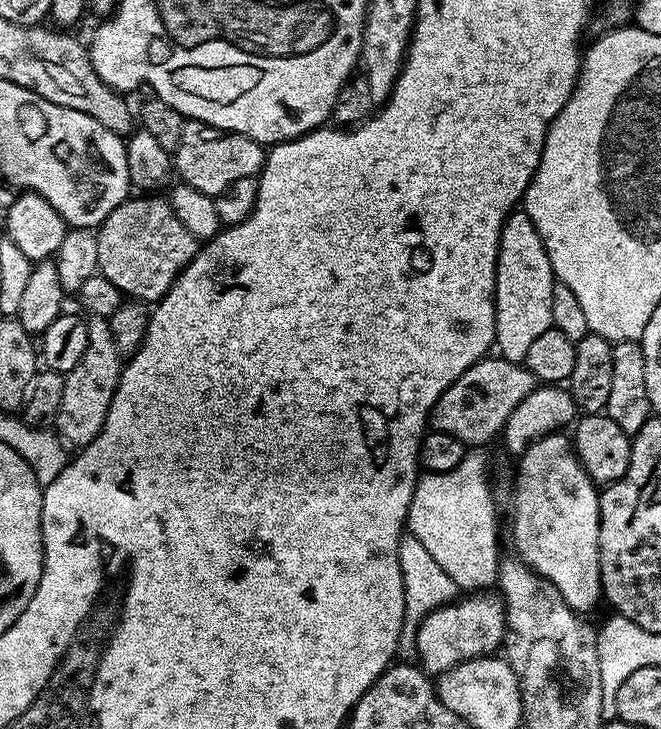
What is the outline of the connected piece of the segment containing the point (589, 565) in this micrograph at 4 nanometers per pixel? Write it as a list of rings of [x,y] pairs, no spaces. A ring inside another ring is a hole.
[[[551,434],[541,436],[539,439],[536,439],[531,444],[529,444],[528,447],[523,451],[522,455],[519,457],[518,461],[520,461],[520,469],[518,469],[516,472],[516,480],[514,476],[514,488],[516,484],[516,493],[514,493],[512,496],[512,548],[514,551],[516,551],[513,553],[515,553],[518,559],[521,560],[527,568],[531,568],[532,571],[535,572],[537,576],[541,576],[543,580],[549,580],[549,582],[560,591],[564,601],[566,601],[574,611],[581,614],[588,614],[588,611],[590,611],[596,603],[601,603],[602,600],[602,593],[600,591],[600,492],[598,491],[598,485],[596,481],[590,478],[590,474],[586,471],[586,469],[584,469],[579,456],[576,455],[576,449],[574,447],[573,441],[569,439],[569,437],[567,440],[567,438],[562,435],[563,434]]]

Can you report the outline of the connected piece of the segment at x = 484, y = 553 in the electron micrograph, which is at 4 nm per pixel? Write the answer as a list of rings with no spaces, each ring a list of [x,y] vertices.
[[[476,446],[465,451],[462,462],[453,468],[452,471],[421,473],[417,477],[416,488],[414,494],[412,495],[410,510],[408,511],[408,522],[406,525],[409,535],[418,538],[418,542],[421,542],[422,546],[424,546],[425,549],[433,555],[434,562],[437,562],[438,566],[441,566],[442,570],[445,570],[446,574],[450,575],[450,578],[453,578],[457,589],[466,592],[477,592],[491,589],[499,579],[500,561],[502,559],[502,553],[500,553],[498,548],[498,524],[496,522],[494,496],[490,492],[490,490],[492,491],[490,476],[488,480],[488,456],[485,452],[487,452],[485,449]]]

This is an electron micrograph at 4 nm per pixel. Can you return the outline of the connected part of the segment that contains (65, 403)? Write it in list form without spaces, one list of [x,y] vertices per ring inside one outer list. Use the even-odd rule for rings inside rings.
[[[102,316],[91,317],[88,320],[86,354],[82,354],[82,362],[78,362],[78,366],[74,366],[74,370],[64,376],[62,406],[58,410],[54,425],[61,440],[69,445],[83,446],[98,438],[106,422],[106,410],[110,410],[110,402],[120,381],[121,367],[122,357],[118,354],[118,346],[114,346],[114,334],[107,319]]]

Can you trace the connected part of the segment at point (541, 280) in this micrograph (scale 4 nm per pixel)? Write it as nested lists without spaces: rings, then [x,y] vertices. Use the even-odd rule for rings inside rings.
[[[522,210],[513,211],[500,231],[500,245],[496,259],[496,343],[500,348],[499,355],[515,364],[524,364],[529,347],[546,330],[552,327],[552,303],[554,302],[554,286],[556,275],[552,272],[548,251],[544,239],[538,234],[534,222]]]

